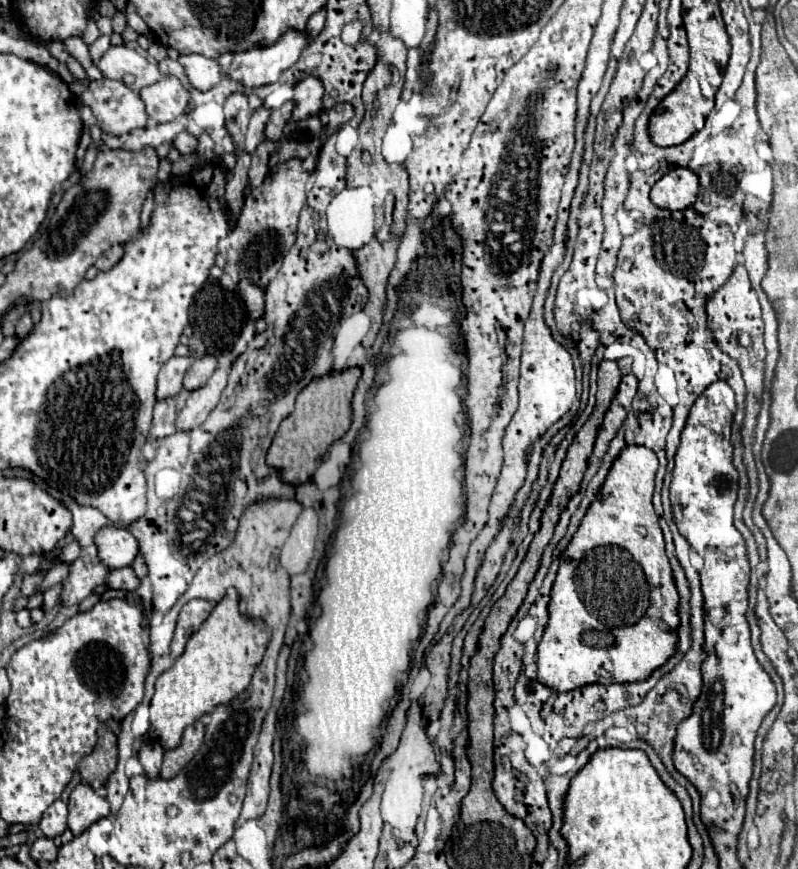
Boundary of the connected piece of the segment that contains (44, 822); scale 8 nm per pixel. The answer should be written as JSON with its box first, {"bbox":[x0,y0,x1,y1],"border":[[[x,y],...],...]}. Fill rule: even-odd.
{"bbox":[39,799,67,837],"border":[[[57,799],[49,805],[49,809],[43,813],[39,821],[39,829],[45,837],[57,837],[67,829],[67,805]]]}

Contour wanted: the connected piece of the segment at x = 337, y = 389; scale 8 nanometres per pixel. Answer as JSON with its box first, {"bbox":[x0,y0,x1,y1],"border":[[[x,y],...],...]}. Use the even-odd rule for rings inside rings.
{"bbox":[267,367,361,485],"border":[[[357,367],[341,373],[329,373],[321,379],[313,379],[297,395],[295,411],[279,425],[267,453],[267,465],[279,473],[281,481],[289,485],[301,485],[309,481],[319,467],[327,447],[347,433],[351,425],[351,399],[359,377],[361,369]]]}

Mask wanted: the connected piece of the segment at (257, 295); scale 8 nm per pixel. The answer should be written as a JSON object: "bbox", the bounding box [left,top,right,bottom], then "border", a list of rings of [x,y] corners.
{"bbox":[237,281,263,321],"border":[[[241,281],[237,285],[237,291],[241,293],[243,301],[247,303],[247,307],[251,311],[251,319],[255,321],[255,319],[263,317],[263,291],[257,285],[253,285],[251,281]]]}

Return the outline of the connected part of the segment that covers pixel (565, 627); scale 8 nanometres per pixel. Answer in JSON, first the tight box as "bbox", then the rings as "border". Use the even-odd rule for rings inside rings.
{"bbox":[537,445,679,691],"border":[[[627,445],[621,449],[621,453],[617,455],[617,459],[613,461],[605,483],[599,489],[597,499],[591,501],[585,517],[579,523],[577,533],[573,535],[571,543],[567,545],[567,549],[561,553],[561,563],[559,563],[559,571],[557,577],[553,581],[551,587],[551,601],[547,605],[549,611],[549,621],[545,625],[543,637],[537,645],[537,679],[541,683],[545,683],[551,689],[557,691],[565,691],[565,689],[577,689],[577,685],[589,685],[601,679],[601,683],[625,683],[625,681],[641,681],[641,677],[649,677],[649,673],[653,673],[653,669],[661,667],[675,651],[675,643],[677,643],[677,625],[679,625],[679,617],[677,617],[677,605],[679,605],[679,595],[673,583],[673,573],[671,573],[671,565],[669,559],[665,555],[665,543],[663,543],[663,533],[657,521],[657,515],[653,511],[653,503],[651,503],[651,495],[653,495],[653,485],[655,485],[655,471],[657,471],[657,455],[651,449],[645,449],[643,445]]]}

